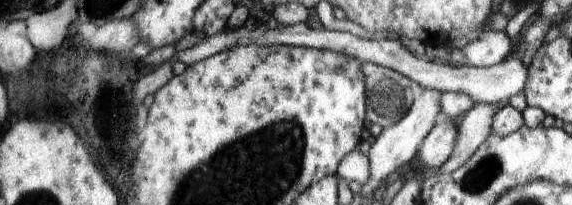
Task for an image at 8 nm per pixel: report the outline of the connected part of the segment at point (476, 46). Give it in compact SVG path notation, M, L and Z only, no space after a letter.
M483 30L482 35L462 48L465 65L474 68L490 68L511 57L511 39L506 31Z

